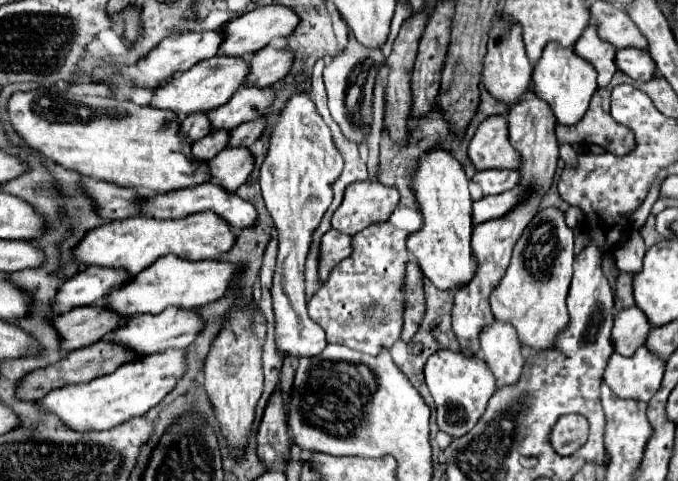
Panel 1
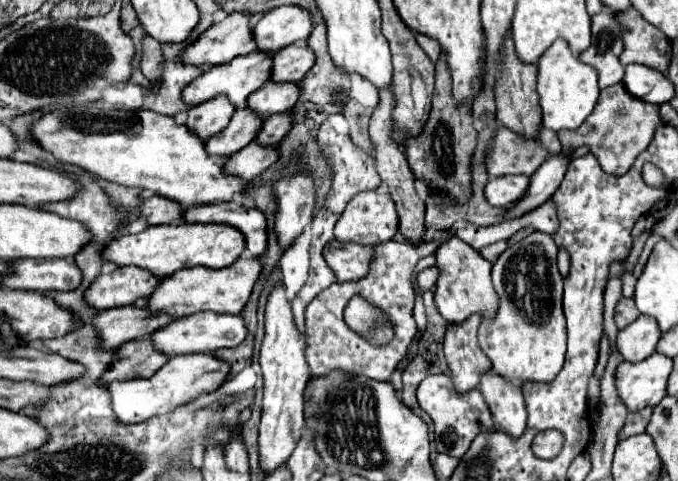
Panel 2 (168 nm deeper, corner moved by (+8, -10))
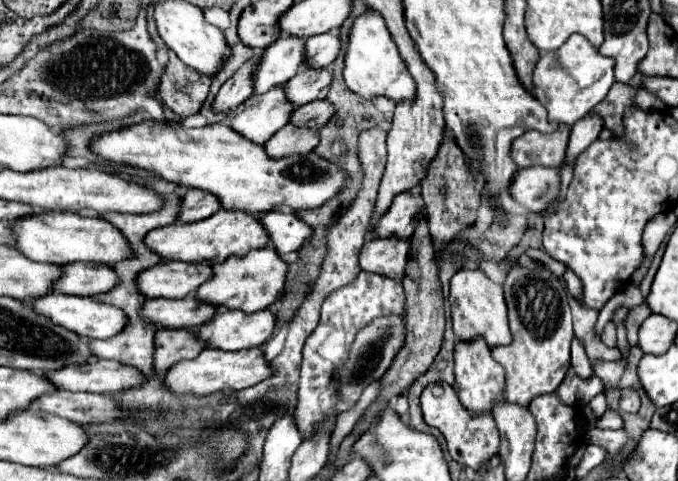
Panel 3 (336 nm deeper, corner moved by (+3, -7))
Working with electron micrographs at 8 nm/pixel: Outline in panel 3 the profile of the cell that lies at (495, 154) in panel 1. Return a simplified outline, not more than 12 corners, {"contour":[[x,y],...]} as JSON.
{"contour":[[570,128],[524,132],[512,142],[518,168],[558,168]]}

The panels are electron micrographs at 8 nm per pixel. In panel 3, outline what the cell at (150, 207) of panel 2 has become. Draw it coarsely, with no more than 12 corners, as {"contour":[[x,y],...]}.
{"contour":[[190,188],[178,206],[180,222],[198,222],[222,206],[214,194]]}

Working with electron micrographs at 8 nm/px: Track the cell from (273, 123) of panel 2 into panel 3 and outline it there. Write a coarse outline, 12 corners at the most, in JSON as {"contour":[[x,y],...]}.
{"contour":[[326,98],[298,106],[290,114],[296,128],[320,128],[334,114]]}

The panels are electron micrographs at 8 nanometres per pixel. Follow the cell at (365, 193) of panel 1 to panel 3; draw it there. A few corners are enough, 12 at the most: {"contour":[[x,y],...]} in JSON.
{"contour":[[402,192],[378,218],[374,238],[404,238],[414,232],[418,194]]}

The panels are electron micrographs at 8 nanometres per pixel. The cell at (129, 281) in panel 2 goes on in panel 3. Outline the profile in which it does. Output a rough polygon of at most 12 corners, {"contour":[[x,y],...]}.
{"contour":[[158,262],[136,278],[146,298],[184,298],[208,264]]}

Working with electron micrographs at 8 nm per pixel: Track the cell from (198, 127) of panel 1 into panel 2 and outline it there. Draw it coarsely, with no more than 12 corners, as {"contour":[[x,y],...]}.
{"contour":[[229,99],[189,109],[187,127],[201,139],[223,131],[233,117]]}

